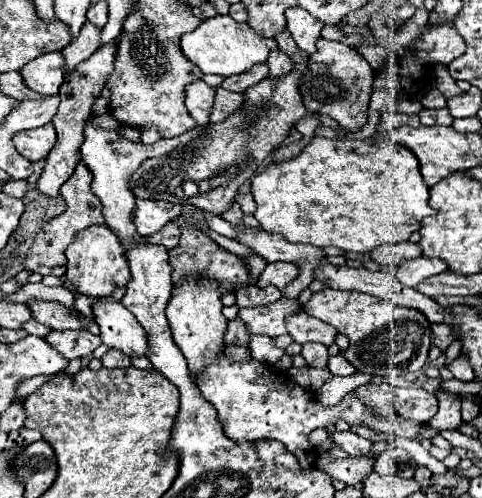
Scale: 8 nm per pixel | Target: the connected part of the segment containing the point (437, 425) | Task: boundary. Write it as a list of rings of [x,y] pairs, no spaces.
[[[437,389],[435,393],[437,401],[439,401],[439,411],[435,415],[435,419],[431,419],[431,423],[427,423],[429,427],[443,431],[443,429],[457,429],[461,425],[461,397],[457,393],[445,391],[445,389]]]

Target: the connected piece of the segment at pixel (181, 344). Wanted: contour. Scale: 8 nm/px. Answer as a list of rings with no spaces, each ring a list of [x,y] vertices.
[[[185,279],[181,285],[173,287],[173,297],[167,305],[167,319],[173,331],[173,339],[177,347],[183,351],[189,371],[193,377],[199,375],[199,371],[211,363],[211,359],[219,353],[223,345],[223,335],[227,331],[227,319],[221,313],[221,291],[219,283],[215,279]]]

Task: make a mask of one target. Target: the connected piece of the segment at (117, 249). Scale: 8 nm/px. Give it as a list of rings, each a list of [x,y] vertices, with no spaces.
[[[91,225],[77,233],[75,241],[67,247],[67,279],[87,297],[107,297],[115,287],[125,287],[131,279],[123,247],[107,225]]]

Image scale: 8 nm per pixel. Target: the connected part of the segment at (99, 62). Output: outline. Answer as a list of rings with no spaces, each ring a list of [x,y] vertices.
[[[113,39],[111,43],[107,43],[101,49],[97,49],[89,59],[81,61],[77,65],[77,69],[73,69],[65,77],[65,81],[63,81],[63,85],[59,89],[61,105],[59,105],[57,115],[53,117],[53,125],[57,129],[57,143],[51,149],[49,157],[47,157],[47,163],[45,163],[45,169],[43,169],[41,179],[37,181],[37,189],[41,193],[45,193],[49,197],[57,197],[59,195],[59,187],[73,175],[73,169],[77,167],[77,163],[81,159],[79,157],[79,145],[83,143],[83,127],[85,127],[85,121],[91,115],[91,107],[93,107],[95,99],[101,97],[101,89],[105,87],[107,79],[113,73],[115,57],[117,57],[117,39]]]

